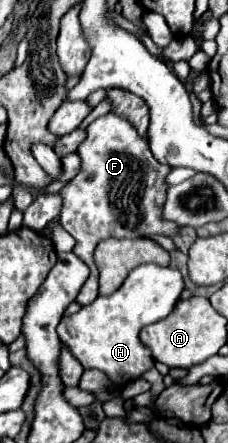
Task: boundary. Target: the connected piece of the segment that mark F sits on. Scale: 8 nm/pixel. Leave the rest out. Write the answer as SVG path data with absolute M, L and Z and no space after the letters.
M115 114L97 118L87 126L87 140L77 154L83 160L81 172L61 190L61 226L77 240L75 254L85 260L91 274L77 294L75 302L81 306L91 304L99 296L99 272L93 260L93 252L101 240L107 238L143 238L153 234L171 236L179 228L161 220L161 204L167 194L165 176L171 168L157 164L149 152L145 138L137 134L133 124Z

